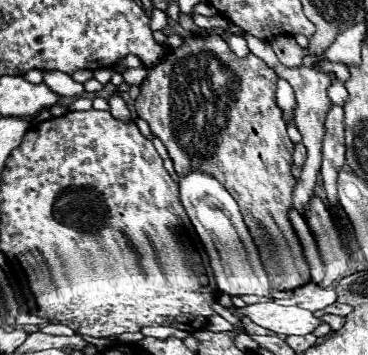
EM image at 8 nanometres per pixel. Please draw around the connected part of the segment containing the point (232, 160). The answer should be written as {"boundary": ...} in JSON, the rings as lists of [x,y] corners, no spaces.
{"boundary":[[[208,35],[206,39],[188,37],[182,47],[170,51],[162,63],[150,69],[148,77],[140,85],[136,113],[146,119],[150,131],[162,139],[178,175],[186,175],[186,171],[202,171],[214,175],[228,189],[240,205],[246,227],[260,251],[272,291],[292,291],[310,281],[310,269],[304,259],[302,245],[288,221],[292,189],[296,185],[296,179],[290,173],[294,143],[286,133],[282,111],[274,101],[276,81],[278,77],[270,67],[266,67],[266,63],[262,63],[262,59],[252,53],[244,59],[236,57],[220,35]]]}

